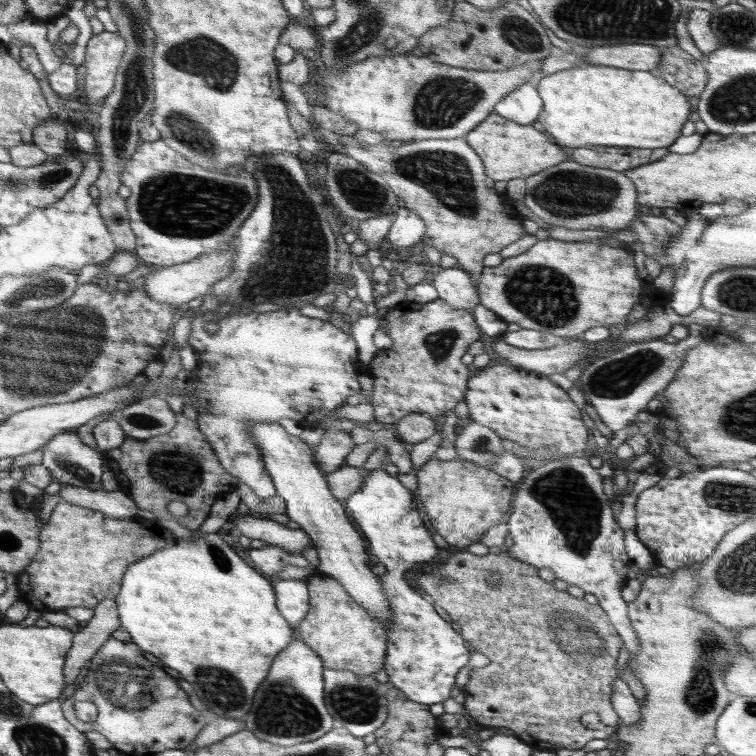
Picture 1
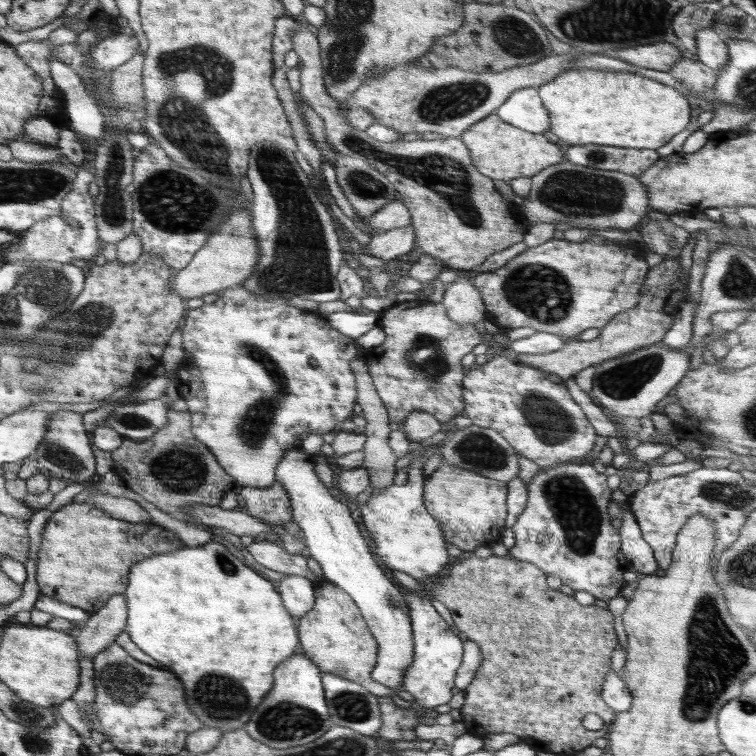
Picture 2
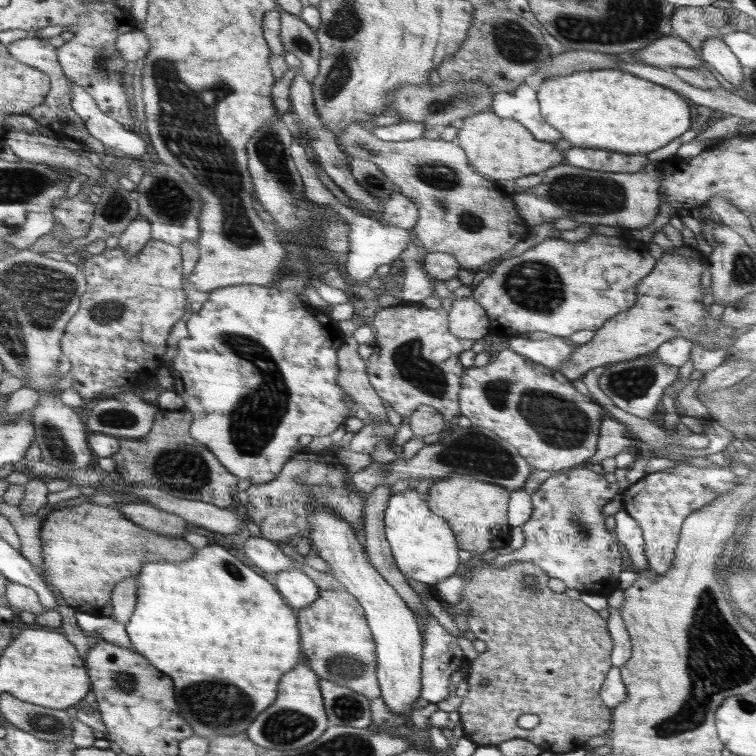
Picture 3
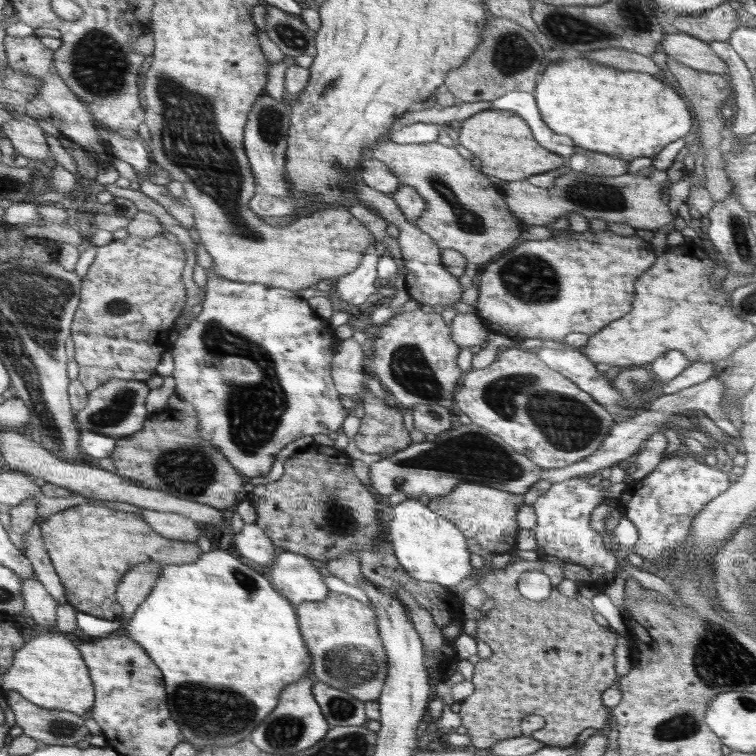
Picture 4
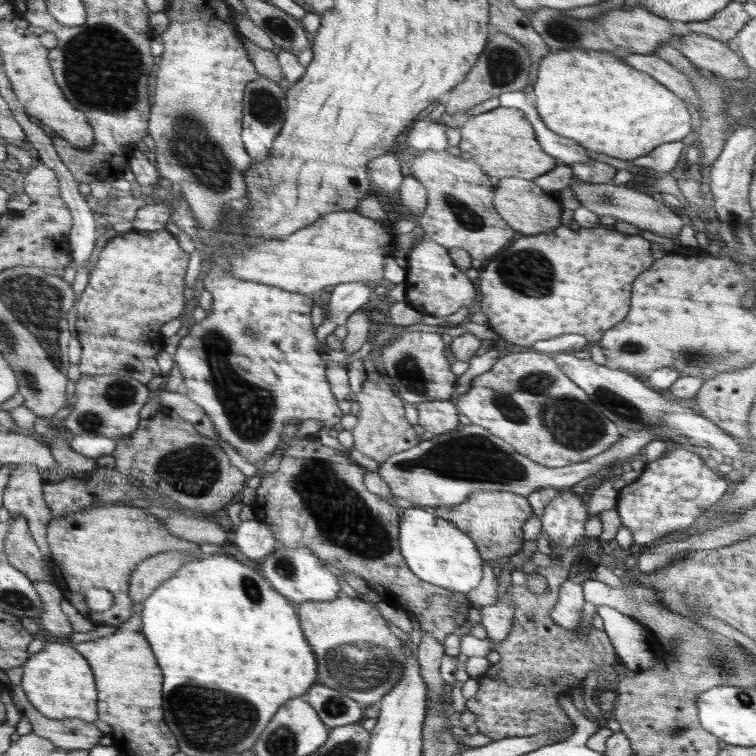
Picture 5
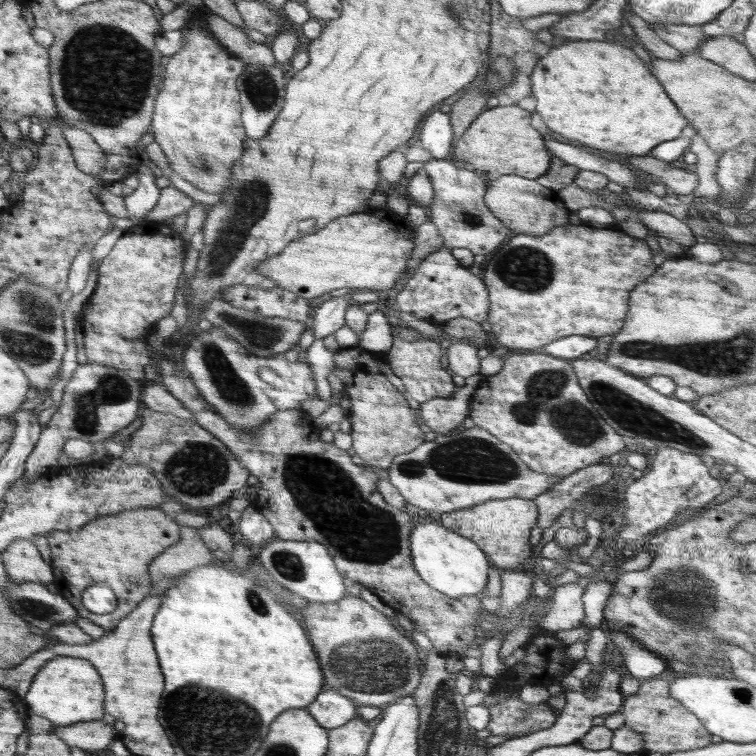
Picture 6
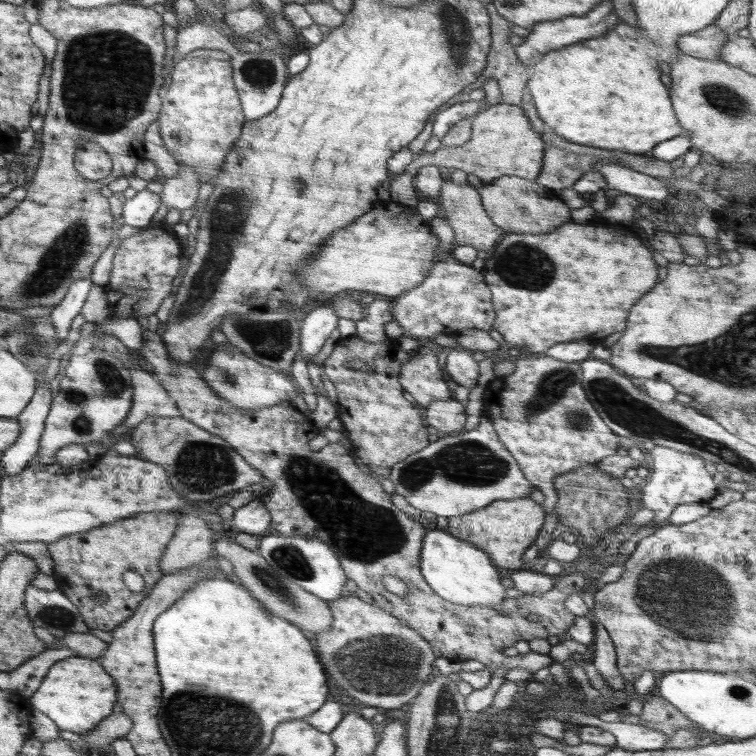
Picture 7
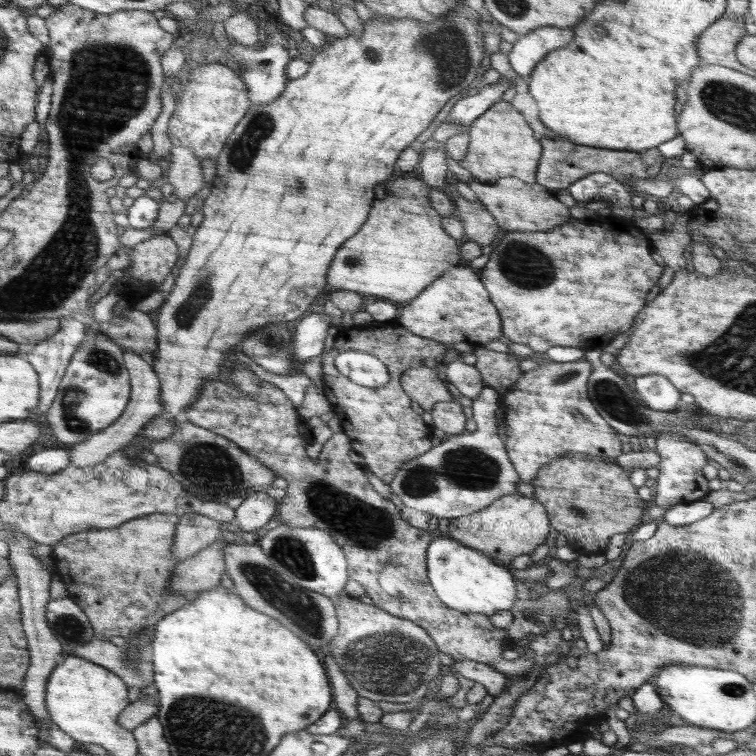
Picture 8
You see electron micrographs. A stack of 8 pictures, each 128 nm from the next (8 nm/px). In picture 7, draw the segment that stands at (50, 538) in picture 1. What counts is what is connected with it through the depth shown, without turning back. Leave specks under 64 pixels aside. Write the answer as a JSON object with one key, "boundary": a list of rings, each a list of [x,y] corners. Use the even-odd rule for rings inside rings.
{"boundary":[[[157,511],[141,513],[108,526],[101,525],[84,533],[62,537],[56,542],[48,542],[57,588],[79,607],[89,628],[112,633],[134,614],[137,606],[163,577],[158,563],[178,526],[177,513]],[[126,571],[138,572],[142,576],[145,582],[143,590],[132,592],[126,587],[122,581],[122,574]],[[99,592],[107,596],[107,601],[101,605],[95,603],[93,598]]]}

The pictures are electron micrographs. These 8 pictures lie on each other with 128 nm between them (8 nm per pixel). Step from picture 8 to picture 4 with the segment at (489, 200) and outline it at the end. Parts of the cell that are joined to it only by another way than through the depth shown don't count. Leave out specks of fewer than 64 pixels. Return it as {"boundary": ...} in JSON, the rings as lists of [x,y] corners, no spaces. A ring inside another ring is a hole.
{"boundary":[[[653,166],[636,174],[627,172],[620,176],[594,176],[567,168],[550,188],[540,188],[526,180],[512,181],[504,184],[502,195],[509,211],[523,226],[550,227],[562,214],[580,212],[588,220],[600,218],[606,222],[624,222],[634,229],[652,232],[675,220],[670,208],[661,199],[667,183],[666,170]]]}

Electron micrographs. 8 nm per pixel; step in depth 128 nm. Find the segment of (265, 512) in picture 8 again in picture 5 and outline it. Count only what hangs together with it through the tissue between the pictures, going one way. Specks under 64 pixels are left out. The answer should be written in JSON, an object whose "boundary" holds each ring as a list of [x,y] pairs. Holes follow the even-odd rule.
{"boundary":[[[257,519],[242,522],[235,528],[235,533],[233,544],[248,558],[266,558],[279,547],[272,532]]]}

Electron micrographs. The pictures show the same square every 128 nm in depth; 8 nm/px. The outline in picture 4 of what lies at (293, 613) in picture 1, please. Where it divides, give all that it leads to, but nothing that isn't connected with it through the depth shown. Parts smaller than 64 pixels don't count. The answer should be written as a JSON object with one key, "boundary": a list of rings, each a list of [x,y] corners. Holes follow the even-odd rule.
{"boundary":[[[279,551],[276,564],[269,570],[271,584],[294,606],[303,602],[324,600],[329,593],[323,572],[312,566],[302,554]]]}

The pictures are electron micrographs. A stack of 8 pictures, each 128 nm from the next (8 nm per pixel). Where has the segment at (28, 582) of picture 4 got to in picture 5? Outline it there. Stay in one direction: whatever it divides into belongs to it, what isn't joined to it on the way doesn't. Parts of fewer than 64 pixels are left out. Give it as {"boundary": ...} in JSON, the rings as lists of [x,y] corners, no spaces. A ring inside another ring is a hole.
{"boundary":[[[36,580],[34,583],[36,592],[43,602],[43,613],[38,618],[42,631],[56,637],[72,635],[74,632],[69,618],[60,608],[63,599],[62,591],[50,581]]]}

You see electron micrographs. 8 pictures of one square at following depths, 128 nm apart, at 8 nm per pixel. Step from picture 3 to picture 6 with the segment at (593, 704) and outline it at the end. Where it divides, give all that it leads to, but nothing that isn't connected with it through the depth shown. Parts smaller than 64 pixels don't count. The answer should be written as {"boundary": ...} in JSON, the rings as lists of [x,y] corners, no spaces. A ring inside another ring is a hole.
{"boundary":[[[548,632],[538,633],[531,638],[526,645],[524,659],[515,664],[515,669],[510,667],[508,672],[497,683],[495,690],[488,693],[482,699],[482,705],[487,706],[490,711],[490,721],[486,729],[492,735],[514,735],[521,737],[534,731],[547,729],[556,722],[557,714],[547,703],[528,704],[520,700],[519,690],[525,684],[539,684],[548,686],[550,682],[560,682],[561,674],[568,674],[577,663],[572,662],[566,655],[567,647],[556,639],[555,634]]]}

